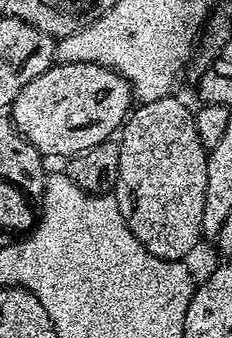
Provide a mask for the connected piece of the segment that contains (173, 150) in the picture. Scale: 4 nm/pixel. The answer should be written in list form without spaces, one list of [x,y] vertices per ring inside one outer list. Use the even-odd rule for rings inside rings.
[[[171,94],[160,98],[156,102],[147,104],[139,103],[131,111],[127,121],[120,129],[120,137],[117,141],[120,150],[120,178],[116,178],[116,186],[113,190],[113,198],[120,206],[122,217],[126,219],[126,225],[132,230],[132,234],[142,243],[144,250],[151,252],[156,258],[161,260],[181,260],[187,259],[186,255],[197,246],[198,240],[203,239],[202,235],[202,215],[204,214],[204,198],[208,190],[208,162],[206,161],[208,150],[200,142],[200,134],[196,134],[196,122],[194,112],[182,100],[177,100],[177,95]]]

